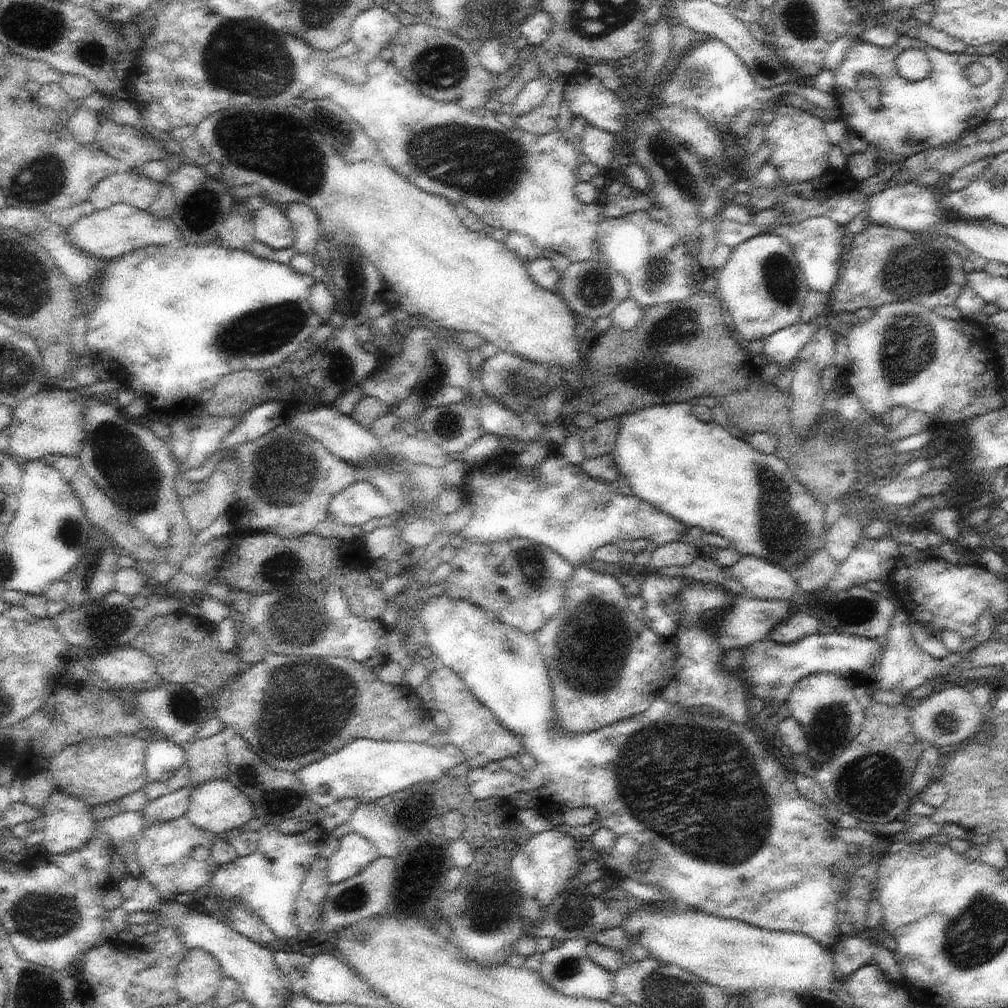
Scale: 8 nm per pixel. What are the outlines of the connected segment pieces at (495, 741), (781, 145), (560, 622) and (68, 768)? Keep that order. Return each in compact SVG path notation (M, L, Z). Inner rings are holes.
M446 666L429 672L426 680L429 698L435 700L437 709L444 711L450 721L446 731L447 743L460 748L467 758L471 770L483 768L486 764L500 761L506 757L515 757L525 753L524 742L508 732L492 712L485 708L466 687L466 684Z
M780 106L775 113L774 120L765 131L765 140L772 146L769 160L776 166L779 181L795 185L811 182L825 174L830 169L829 156L833 149L824 131L826 121L816 113L794 106Z
M586 565L576 569L568 582L568 596L564 608L536 635L538 646L549 669L558 724L564 732L593 732L613 723L646 712L662 690L675 679L675 660L678 648L672 638L658 636L634 612L629 598L612 574L596 572Z
M135 735L92 737L78 744L67 746L57 754L49 766L56 778L56 787L76 798L82 798L90 807L115 802L140 791L147 782L145 760L149 741Z

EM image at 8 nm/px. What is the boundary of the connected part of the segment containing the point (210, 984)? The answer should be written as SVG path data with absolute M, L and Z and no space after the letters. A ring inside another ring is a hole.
M200 948L188 950L178 966L177 974L176 989L180 998L188 1000L192 1007L212 1002L224 978L218 960Z

